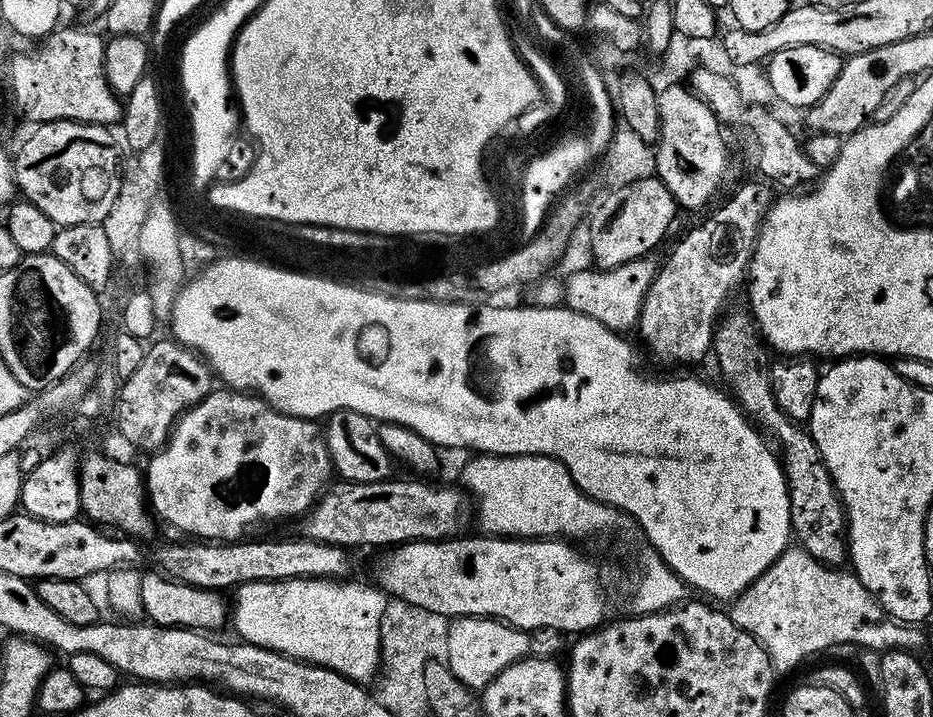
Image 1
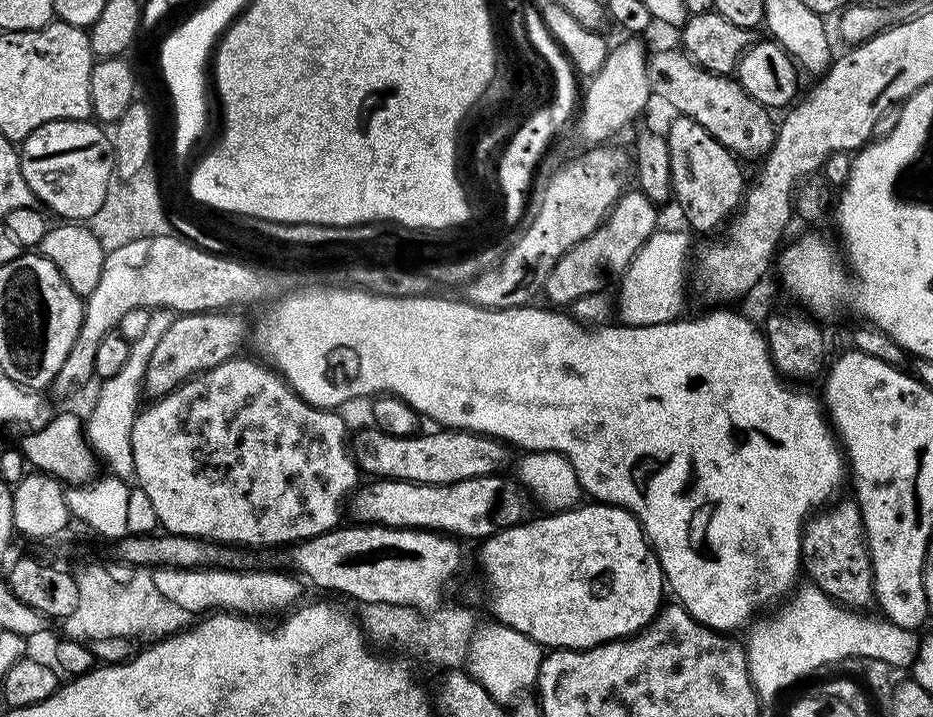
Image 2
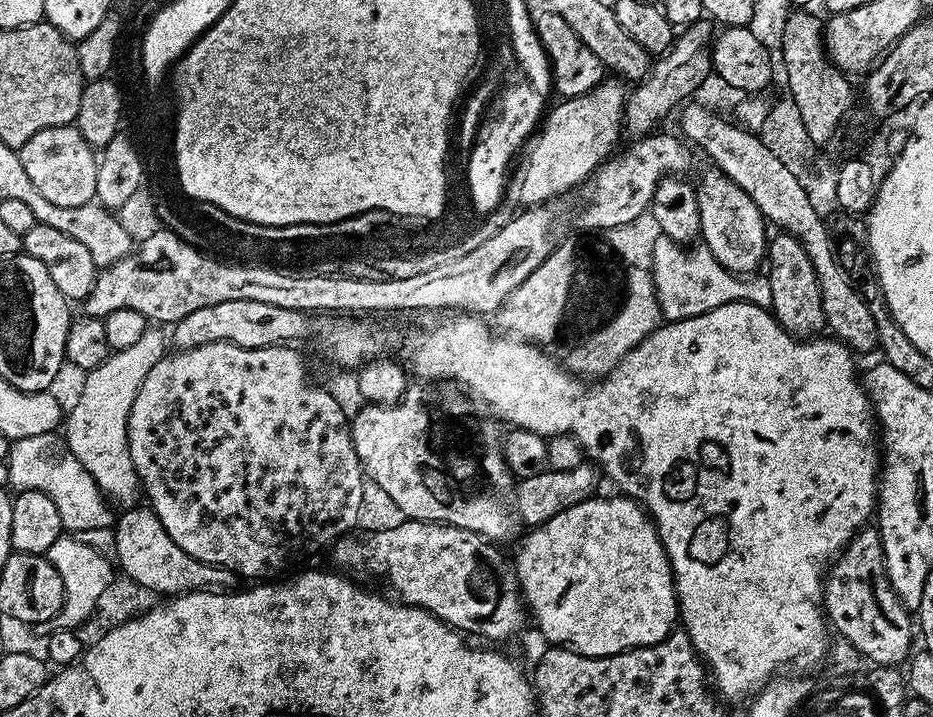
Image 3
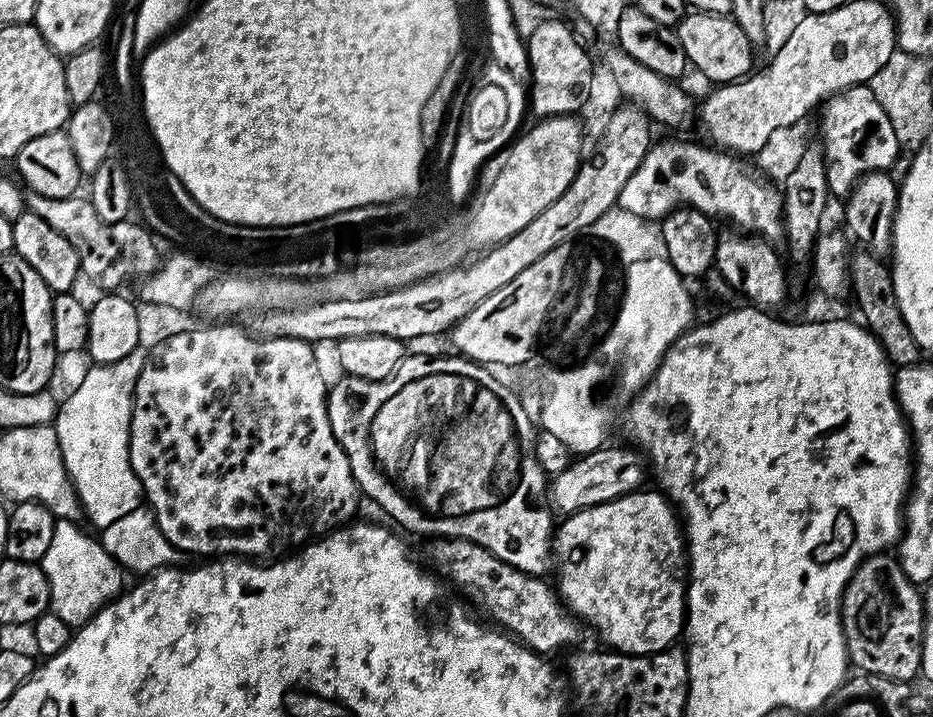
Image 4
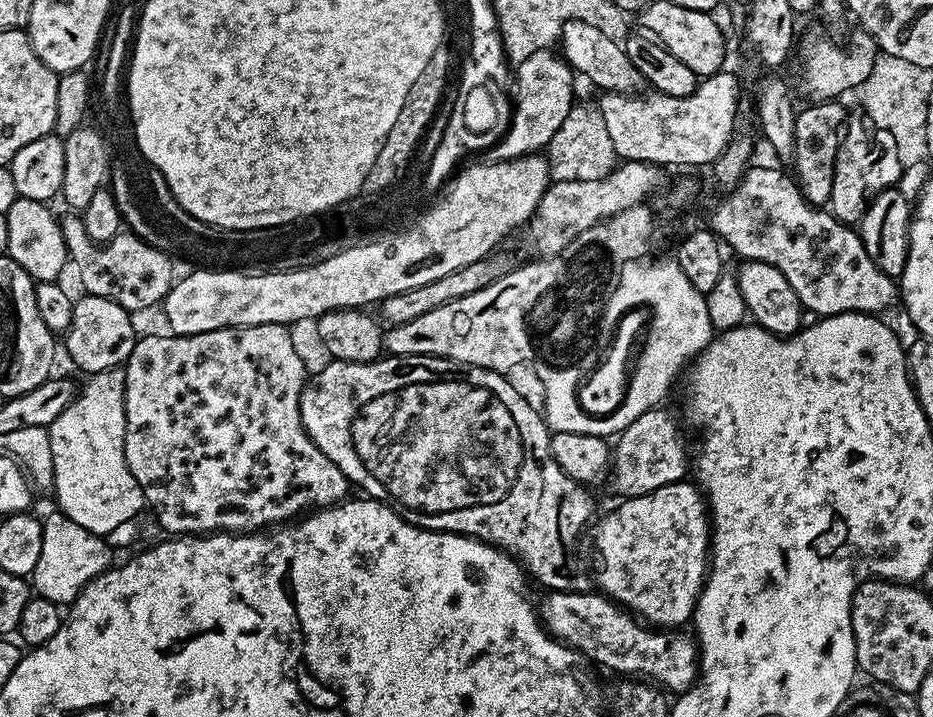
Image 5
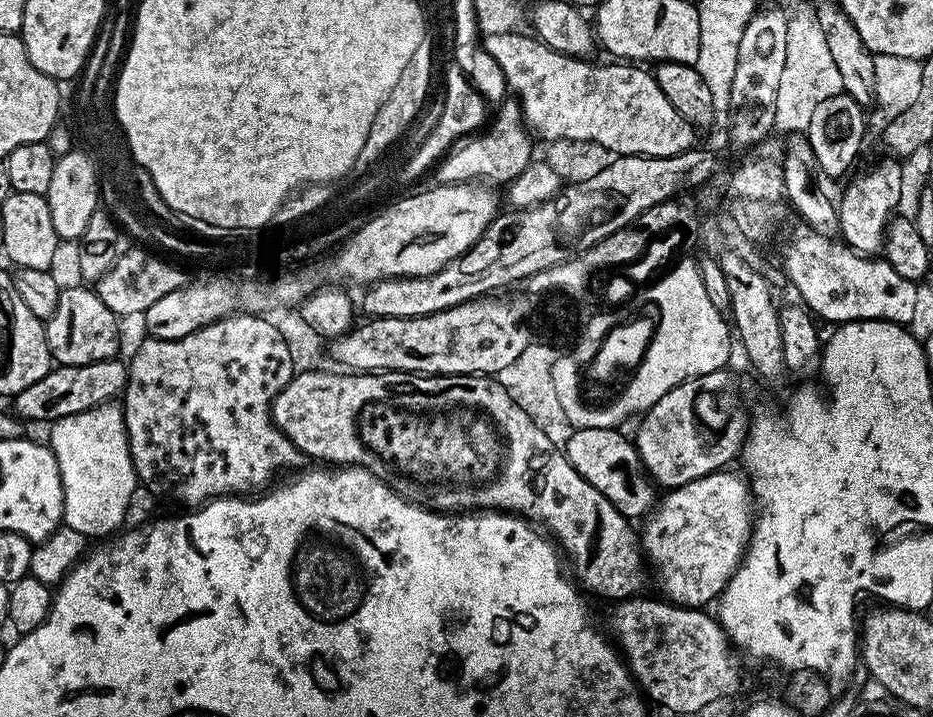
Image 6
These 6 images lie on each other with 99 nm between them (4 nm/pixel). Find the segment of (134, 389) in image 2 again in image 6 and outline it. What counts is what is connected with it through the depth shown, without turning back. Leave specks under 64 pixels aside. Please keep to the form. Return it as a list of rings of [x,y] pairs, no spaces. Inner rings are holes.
[[[114,402],[83,411],[82,414],[67,415],[51,423],[48,445],[59,466],[63,484],[63,525],[80,532],[84,537],[106,538],[113,535],[130,506],[138,481],[132,455],[129,454],[128,431],[125,430],[123,409]]]

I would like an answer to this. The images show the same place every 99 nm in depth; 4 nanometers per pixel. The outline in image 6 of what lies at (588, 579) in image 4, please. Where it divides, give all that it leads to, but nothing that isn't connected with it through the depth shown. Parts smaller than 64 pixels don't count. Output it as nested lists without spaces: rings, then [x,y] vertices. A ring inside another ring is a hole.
[[[732,470],[711,472],[694,482],[667,489],[643,521],[644,532],[642,528],[639,533],[642,551],[654,573],[654,584],[660,587],[659,595],[683,608],[703,609],[708,606],[704,604],[711,600],[713,603],[719,597],[738,570],[748,548],[748,539],[752,537],[754,501],[751,487],[739,471],[728,471]]]

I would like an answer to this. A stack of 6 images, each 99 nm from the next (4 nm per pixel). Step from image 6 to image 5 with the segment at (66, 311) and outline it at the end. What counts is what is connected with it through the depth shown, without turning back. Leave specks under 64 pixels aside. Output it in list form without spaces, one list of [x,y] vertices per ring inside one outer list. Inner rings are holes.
[[[87,294],[81,297],[81,300],[77,299],[74,303],[72,321],[62,336],[62,342],[77,363],[79,371],[93,374],[127,365],[138,339],[134,326],[131,325],[131,313],[110,298]]]

